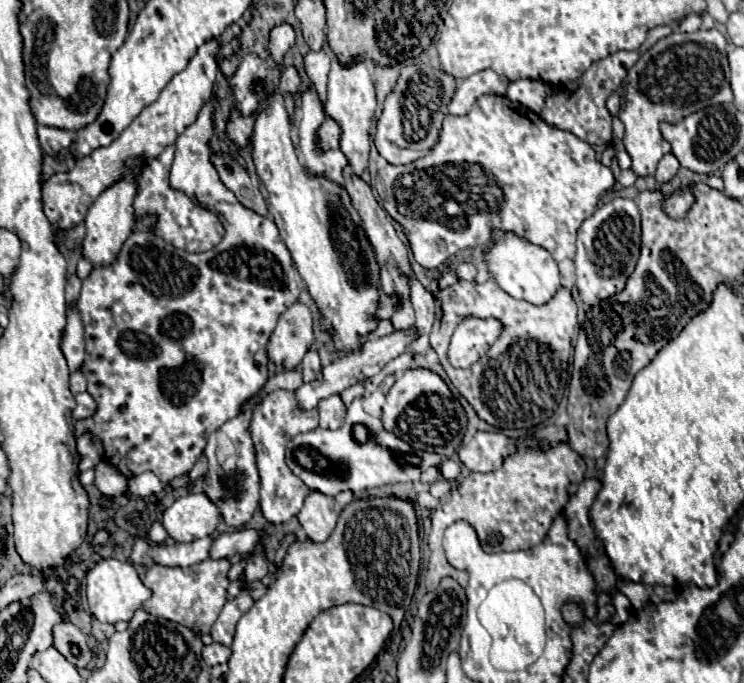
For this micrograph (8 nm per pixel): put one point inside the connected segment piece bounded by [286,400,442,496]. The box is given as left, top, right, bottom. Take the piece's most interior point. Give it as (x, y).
(330, 461)

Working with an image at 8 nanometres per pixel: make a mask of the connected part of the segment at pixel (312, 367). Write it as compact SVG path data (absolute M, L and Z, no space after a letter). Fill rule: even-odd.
M306 352L304 360L302 360L302 376L304 376L304 382L312 382L320 376L322 372L322 366L320 366L320 358L318 354L312 354L312 352Z

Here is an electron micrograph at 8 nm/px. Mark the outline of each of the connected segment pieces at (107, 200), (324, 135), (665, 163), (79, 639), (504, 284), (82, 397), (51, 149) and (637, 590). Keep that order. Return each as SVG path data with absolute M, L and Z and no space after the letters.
M128 176L114 186L106 188L98 200L92 204L92 208L86 214L86 236L82 240L82 256L92 262L94 268L100 268L100 264L114 264L116 256L120 254L120 248L124 246L124 240L132 234L134 228L134 208L132 200L136 194L136 180L134 176Z
M332 118L324 120L324 124L320 126L320 144L324 144L324 148L338 148L338 140L340 140L338 124Z
M666 154L666 156L660 160L660 164L658 164L658 170L656 170L656 182L658 182L658 184L670 182L670 180L676 176L678 168L680 168L680 164L678 164L676 156L674 156L674 154Z
M60 622L52 632L54 632L54 648L68 662L72 662L74 666L88 666L92 658L92 650L88 648L88 642L86 642L88 636L82 630L78 630L70 622Z
M492 232L492 242L488 246L488 254L486 254L486 262L488 268L494 276L494 280L498 282L500 288L504 288L510 296L514 298L522 298L530 304L546 304L562 286L562 276L558 270L558 264L554 262L554 258L540 246L534 246L530 242L526 242L524 238L516 236L516 234L508 234L508 232Z
M88 392L84 394L76 394L76 410L72 412L72 418L74 420L84 420L84 418L90 418L94 412L96 412L96 402L92 400L92 396Z
M38 124L38 138L40 138L40 144L42 144L44 152L56 154L60 150L70 148L70 144L76 138L76 132L74 130L62 130L62 128Z
M618 582L618 590L620 590L620 592L624 592L624 594L628 596L630 604L632 604L636 610L644 608L644 604L648 604L648 602L650 602L650 592L648 592L648 588L646 588L644 584Z

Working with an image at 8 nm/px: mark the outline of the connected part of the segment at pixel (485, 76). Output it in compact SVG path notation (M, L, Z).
M482 70L478 74L472 74L458 84L452 96L452 102L448 104L448 112L456 116L466 114L472 108L474 100L482 94L502 94L504 96L508 82L510 80L506 76L500 76L494 70Z

